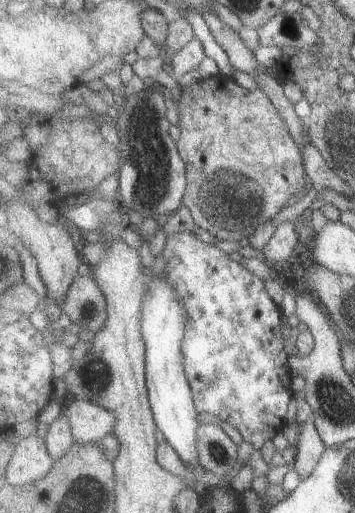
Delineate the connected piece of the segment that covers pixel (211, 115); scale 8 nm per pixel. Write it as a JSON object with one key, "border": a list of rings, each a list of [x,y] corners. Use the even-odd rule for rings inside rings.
{"border":[[[219,73],[180,89],[178,109],[190,111],[190,130],[182,130],[178,141],[189,180],[184,205],[191,211],[197,226],[207,229],[218,239],[251,239],[262,224],[283,212],[292,196],[311,186],[300,143],[292,136],[271,95],[262,88],[249,90],[240,87],[233,77]]]}

